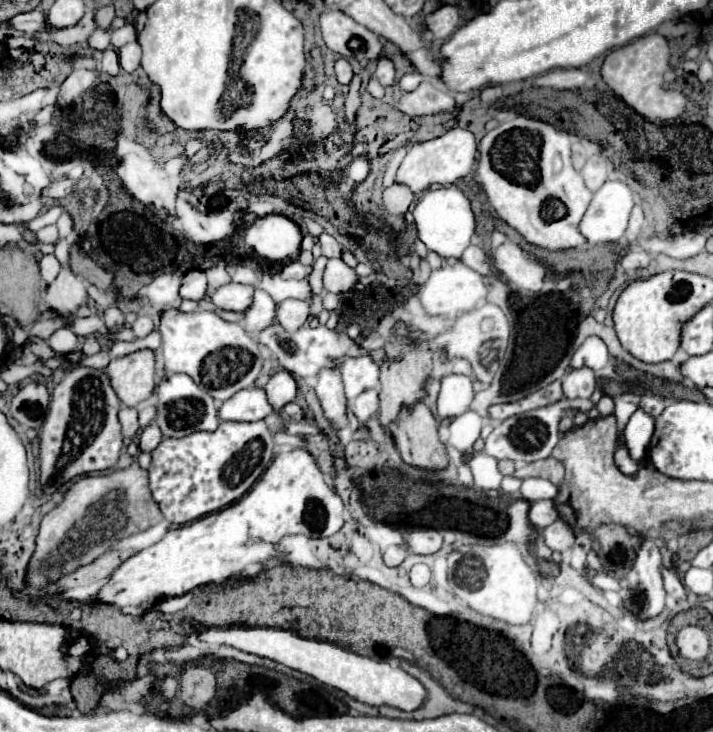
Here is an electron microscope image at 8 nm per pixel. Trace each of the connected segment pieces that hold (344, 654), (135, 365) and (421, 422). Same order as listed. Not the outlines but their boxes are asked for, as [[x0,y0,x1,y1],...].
[[200,626,426,710],[104,350,156,406],[394,402,448,470]]

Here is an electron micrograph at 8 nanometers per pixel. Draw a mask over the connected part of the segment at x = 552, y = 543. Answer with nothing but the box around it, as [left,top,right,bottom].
[540,520,576,552]

